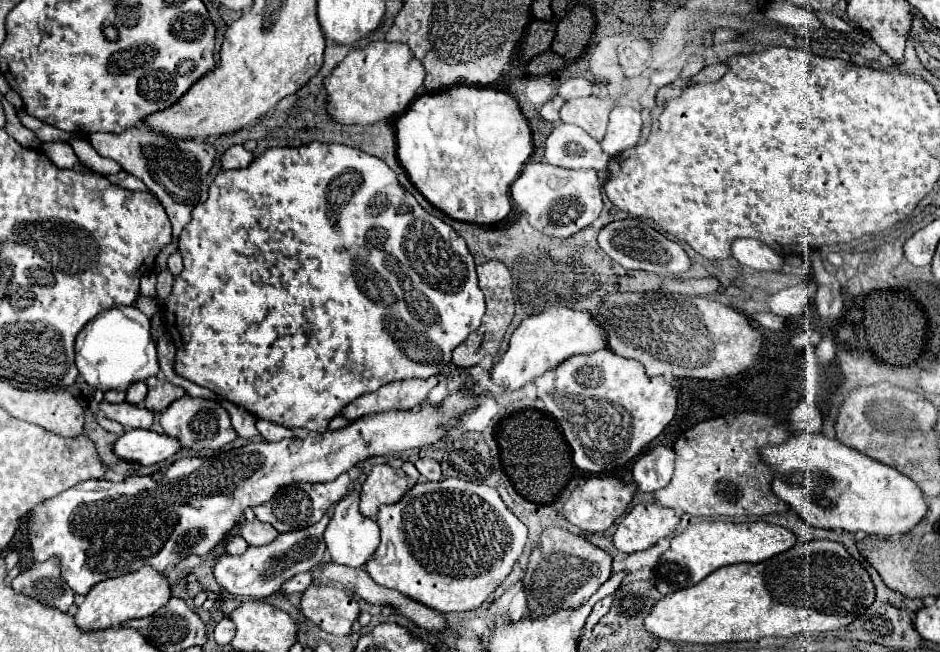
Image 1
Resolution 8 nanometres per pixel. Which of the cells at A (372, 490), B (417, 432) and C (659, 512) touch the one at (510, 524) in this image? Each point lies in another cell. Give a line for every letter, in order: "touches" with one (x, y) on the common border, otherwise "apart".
A: touches (394, 502)
B: apart
C: apart

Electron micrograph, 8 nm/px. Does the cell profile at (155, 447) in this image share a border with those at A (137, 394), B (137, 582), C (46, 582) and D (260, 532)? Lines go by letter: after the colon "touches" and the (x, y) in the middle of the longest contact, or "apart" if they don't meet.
A: apart
B: apart
C: apart
D: apart

